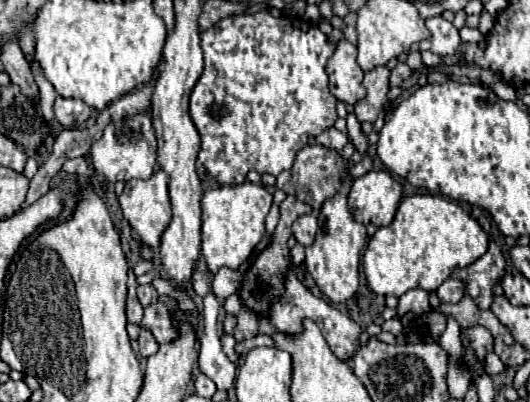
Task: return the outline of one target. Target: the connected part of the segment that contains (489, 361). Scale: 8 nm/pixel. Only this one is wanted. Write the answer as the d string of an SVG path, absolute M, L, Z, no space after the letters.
M489 353L484 362L484 370L490 376L500 374L505 369L500 358L494 353Z

